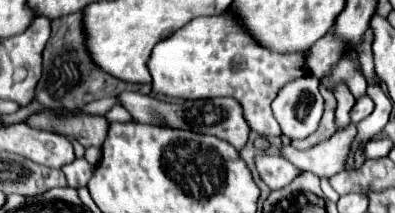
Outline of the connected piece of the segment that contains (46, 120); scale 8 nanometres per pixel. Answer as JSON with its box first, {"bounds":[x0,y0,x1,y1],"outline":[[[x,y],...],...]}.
{"bounds":[28,110,108,148],"outline":[[[52,110],[32,116],[28,124],[34,128],[64,134],[68,140],[80,140],[84,148],[102,146],[102,142],[106,140],[106,132],[108,132],[108,122],[104,116],[78,114],[78,116],[60,118],[60,116],[54,116]]]}

